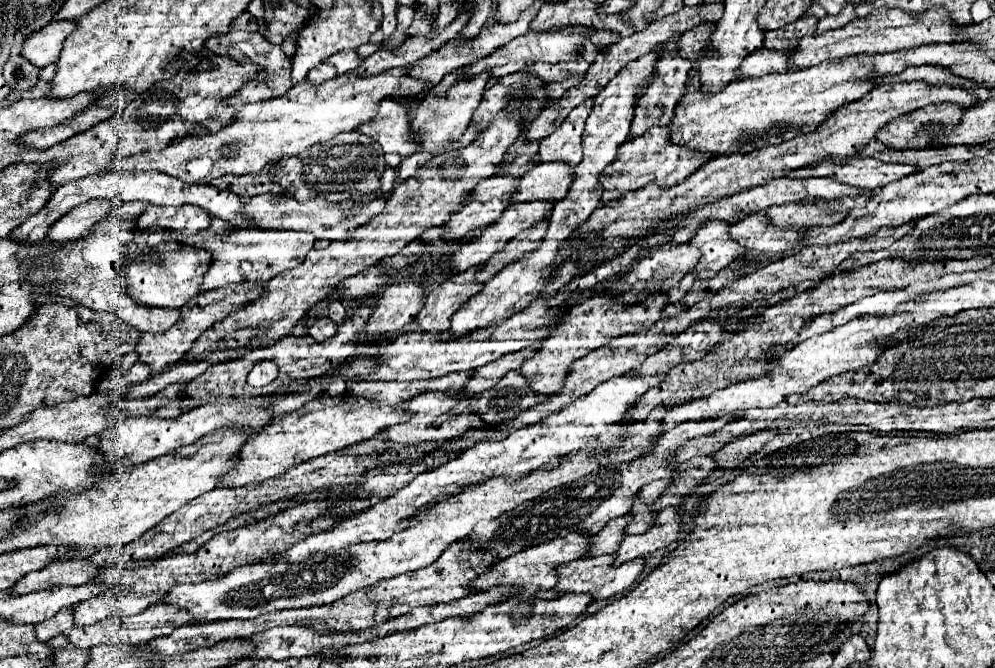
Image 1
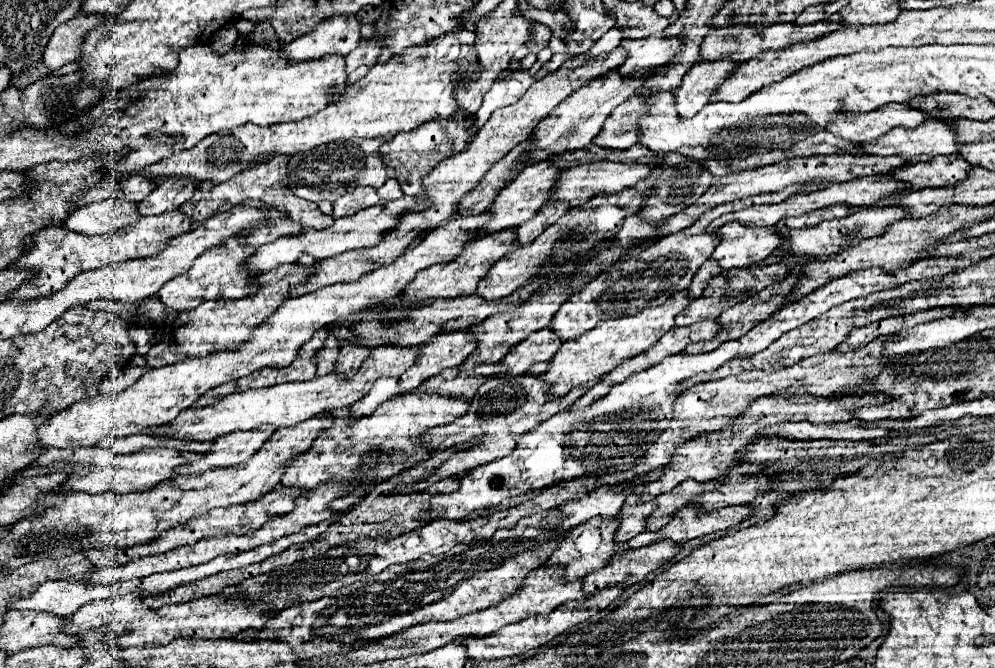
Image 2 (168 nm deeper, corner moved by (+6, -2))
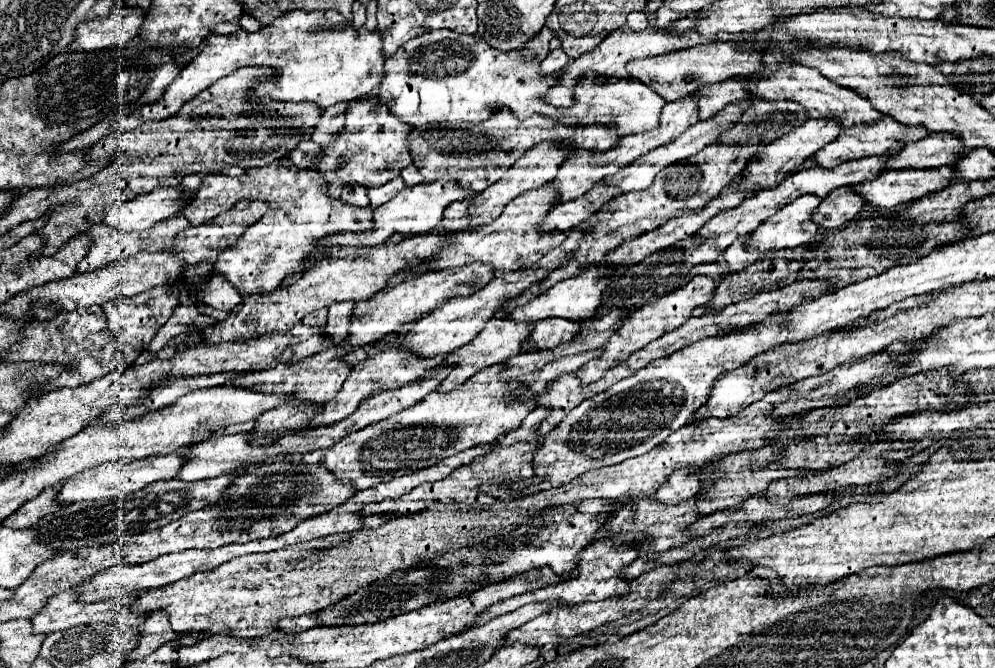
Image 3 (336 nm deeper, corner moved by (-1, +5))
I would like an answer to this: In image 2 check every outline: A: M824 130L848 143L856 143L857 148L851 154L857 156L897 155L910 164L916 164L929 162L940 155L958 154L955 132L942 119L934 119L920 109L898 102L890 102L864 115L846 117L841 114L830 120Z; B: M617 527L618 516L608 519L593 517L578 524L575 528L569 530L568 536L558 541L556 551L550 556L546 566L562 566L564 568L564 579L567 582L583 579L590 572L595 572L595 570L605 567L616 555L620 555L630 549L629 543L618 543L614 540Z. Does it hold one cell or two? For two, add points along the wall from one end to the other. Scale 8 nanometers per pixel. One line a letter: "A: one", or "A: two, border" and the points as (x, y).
A: two, border (929, 118), (911, 128), (895, 126), (879, 138), (861, 142), (857, 146)
B: one

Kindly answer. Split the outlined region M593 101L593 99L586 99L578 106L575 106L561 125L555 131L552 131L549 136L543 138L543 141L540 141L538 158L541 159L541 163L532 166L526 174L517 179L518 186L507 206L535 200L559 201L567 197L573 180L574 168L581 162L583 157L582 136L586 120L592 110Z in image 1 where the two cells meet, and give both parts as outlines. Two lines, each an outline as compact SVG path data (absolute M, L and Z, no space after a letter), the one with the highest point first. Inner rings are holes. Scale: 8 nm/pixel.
M586 99L575 106L561 125L540 141L538 158L541 162L564 162L573 168L581 162L582 136L593 101Z
M564 162L537 163L517 179L518 186L507 206L535 200L562 200L567 197L573 173L574 168L567 166Z

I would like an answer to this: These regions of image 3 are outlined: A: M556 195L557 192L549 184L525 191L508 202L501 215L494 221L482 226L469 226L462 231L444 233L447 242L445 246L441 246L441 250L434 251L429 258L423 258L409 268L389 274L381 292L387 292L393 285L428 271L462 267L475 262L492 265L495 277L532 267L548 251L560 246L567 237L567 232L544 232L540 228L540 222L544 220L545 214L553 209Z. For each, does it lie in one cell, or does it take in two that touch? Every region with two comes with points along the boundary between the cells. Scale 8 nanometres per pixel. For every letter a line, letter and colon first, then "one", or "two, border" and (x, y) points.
A: one

